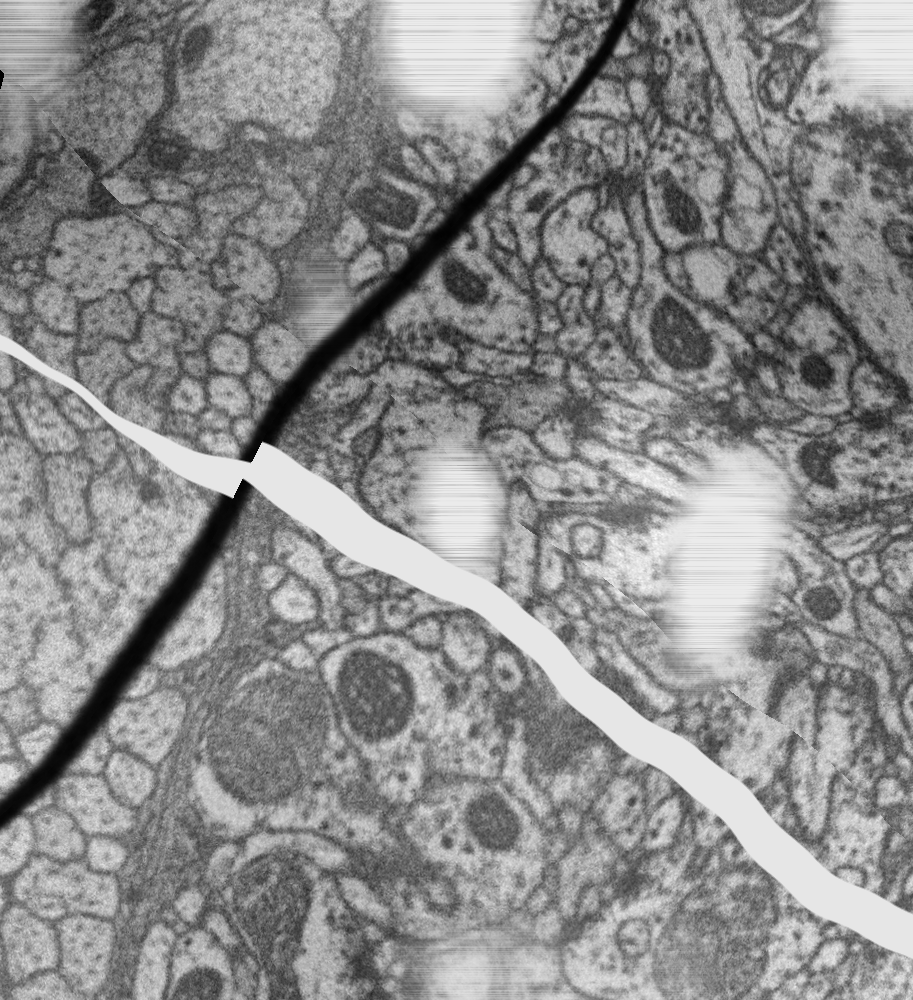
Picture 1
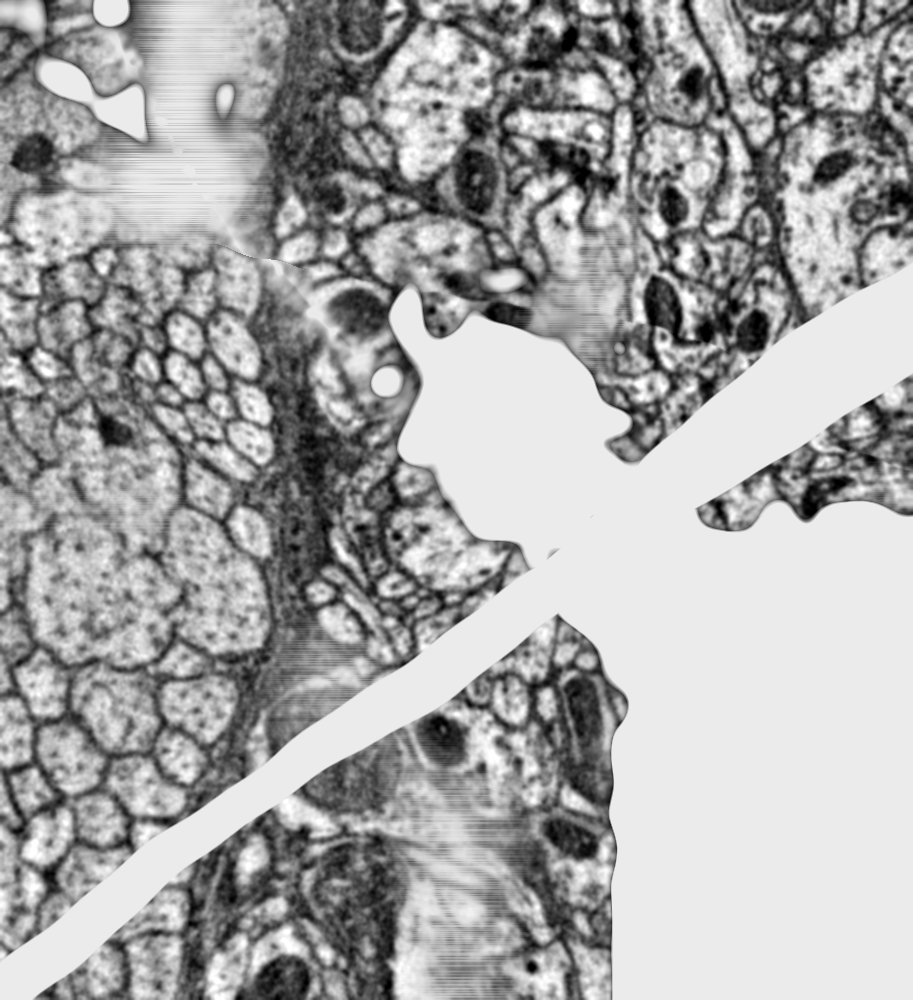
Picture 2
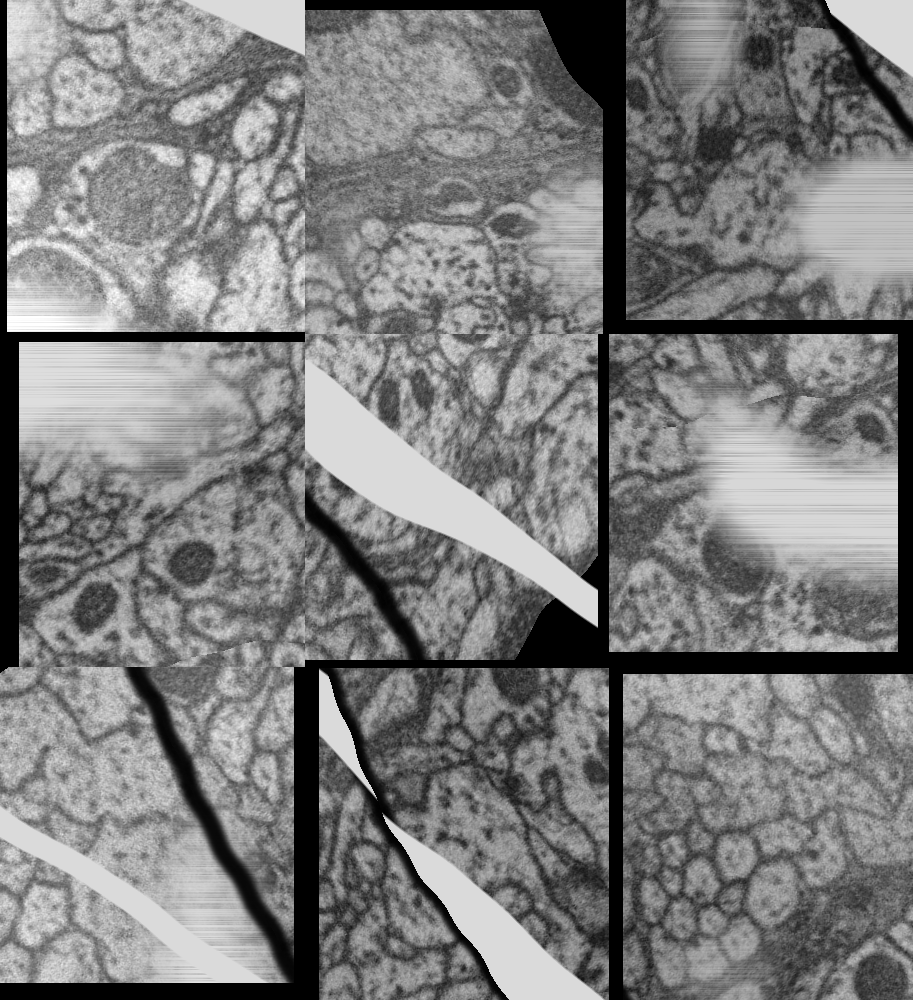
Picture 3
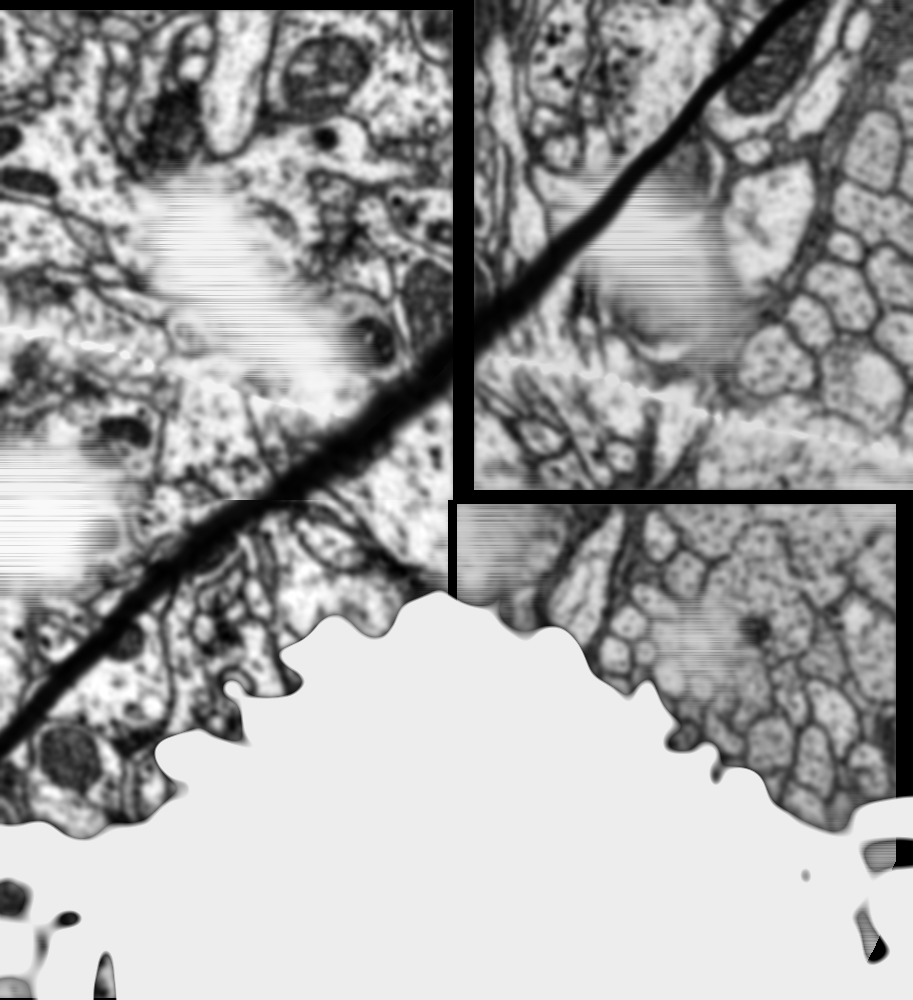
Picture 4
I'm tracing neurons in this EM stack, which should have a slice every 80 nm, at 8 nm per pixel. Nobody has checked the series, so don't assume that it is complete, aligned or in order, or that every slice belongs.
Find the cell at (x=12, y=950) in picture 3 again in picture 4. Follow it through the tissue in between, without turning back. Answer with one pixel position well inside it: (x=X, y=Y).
(x=907, y=337)

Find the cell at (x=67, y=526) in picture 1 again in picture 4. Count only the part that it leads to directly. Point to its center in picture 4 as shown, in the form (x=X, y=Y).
(x=825, y=660)

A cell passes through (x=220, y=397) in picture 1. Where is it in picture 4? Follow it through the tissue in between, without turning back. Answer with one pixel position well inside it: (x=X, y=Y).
(x=667, y=674)

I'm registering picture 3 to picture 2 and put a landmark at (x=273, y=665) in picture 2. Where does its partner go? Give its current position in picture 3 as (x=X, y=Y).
(x=162, y=107)

